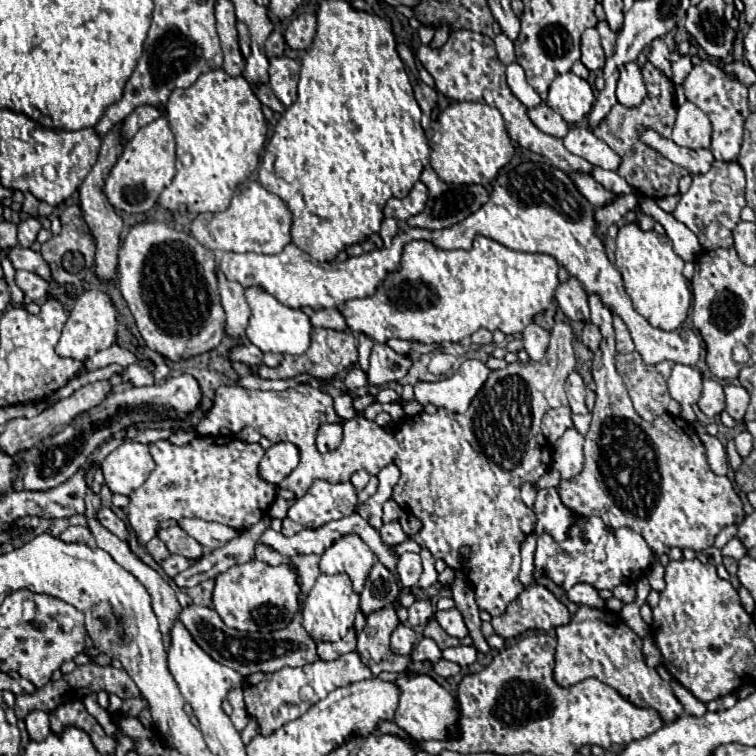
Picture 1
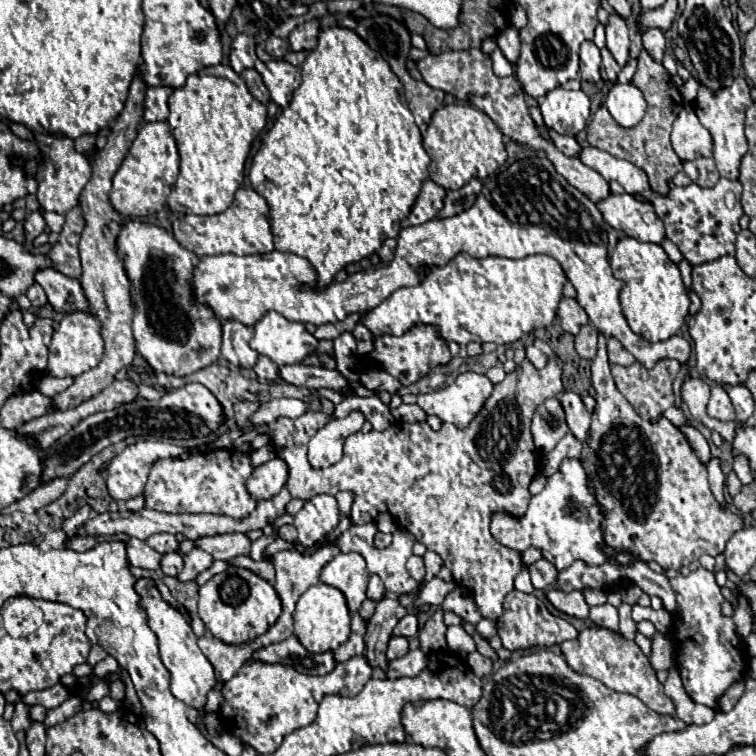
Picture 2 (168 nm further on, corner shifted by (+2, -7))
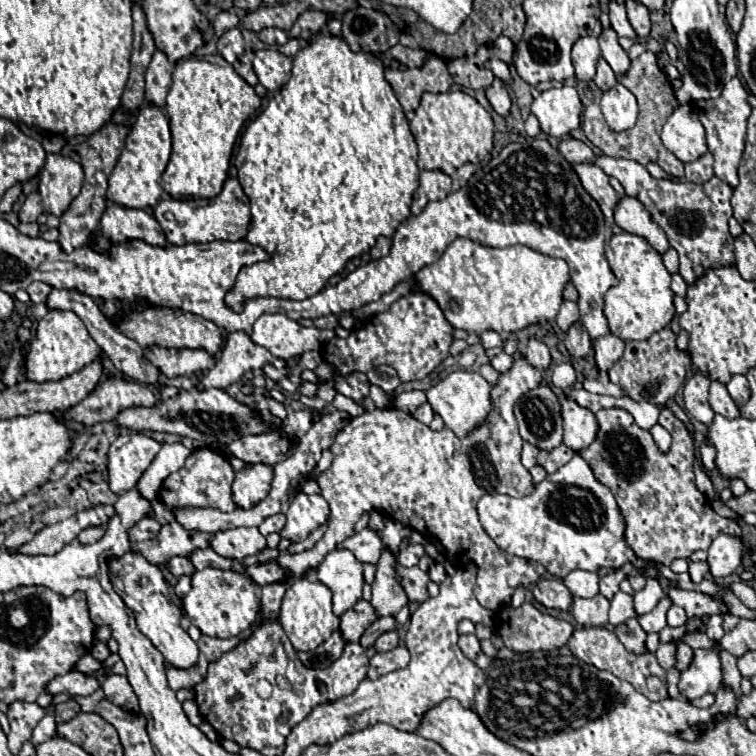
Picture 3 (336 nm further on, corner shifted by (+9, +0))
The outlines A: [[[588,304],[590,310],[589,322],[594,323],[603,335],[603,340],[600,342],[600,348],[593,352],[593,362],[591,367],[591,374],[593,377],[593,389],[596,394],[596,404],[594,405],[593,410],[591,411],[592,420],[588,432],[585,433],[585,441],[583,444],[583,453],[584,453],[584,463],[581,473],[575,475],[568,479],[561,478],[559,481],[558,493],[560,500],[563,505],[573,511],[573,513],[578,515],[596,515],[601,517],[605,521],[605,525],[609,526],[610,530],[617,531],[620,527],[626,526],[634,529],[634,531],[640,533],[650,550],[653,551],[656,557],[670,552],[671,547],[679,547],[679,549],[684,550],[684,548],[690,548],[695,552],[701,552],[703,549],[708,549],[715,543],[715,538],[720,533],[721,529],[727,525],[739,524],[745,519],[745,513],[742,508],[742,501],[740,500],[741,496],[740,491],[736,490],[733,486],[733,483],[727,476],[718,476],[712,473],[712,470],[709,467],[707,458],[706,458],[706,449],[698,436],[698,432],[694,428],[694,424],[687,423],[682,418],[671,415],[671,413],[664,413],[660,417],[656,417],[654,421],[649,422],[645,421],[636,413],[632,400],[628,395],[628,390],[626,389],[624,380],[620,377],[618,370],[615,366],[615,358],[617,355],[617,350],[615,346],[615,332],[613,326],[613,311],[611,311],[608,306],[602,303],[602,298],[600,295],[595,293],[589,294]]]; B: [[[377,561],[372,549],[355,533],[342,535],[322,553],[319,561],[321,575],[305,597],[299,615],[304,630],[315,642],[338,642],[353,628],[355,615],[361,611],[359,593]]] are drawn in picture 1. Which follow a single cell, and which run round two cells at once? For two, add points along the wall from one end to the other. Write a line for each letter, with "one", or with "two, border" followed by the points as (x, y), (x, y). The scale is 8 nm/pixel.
A: one
B: two, border (321, 573), (345, 572), (351, 580), (353, 589), (358, 594)

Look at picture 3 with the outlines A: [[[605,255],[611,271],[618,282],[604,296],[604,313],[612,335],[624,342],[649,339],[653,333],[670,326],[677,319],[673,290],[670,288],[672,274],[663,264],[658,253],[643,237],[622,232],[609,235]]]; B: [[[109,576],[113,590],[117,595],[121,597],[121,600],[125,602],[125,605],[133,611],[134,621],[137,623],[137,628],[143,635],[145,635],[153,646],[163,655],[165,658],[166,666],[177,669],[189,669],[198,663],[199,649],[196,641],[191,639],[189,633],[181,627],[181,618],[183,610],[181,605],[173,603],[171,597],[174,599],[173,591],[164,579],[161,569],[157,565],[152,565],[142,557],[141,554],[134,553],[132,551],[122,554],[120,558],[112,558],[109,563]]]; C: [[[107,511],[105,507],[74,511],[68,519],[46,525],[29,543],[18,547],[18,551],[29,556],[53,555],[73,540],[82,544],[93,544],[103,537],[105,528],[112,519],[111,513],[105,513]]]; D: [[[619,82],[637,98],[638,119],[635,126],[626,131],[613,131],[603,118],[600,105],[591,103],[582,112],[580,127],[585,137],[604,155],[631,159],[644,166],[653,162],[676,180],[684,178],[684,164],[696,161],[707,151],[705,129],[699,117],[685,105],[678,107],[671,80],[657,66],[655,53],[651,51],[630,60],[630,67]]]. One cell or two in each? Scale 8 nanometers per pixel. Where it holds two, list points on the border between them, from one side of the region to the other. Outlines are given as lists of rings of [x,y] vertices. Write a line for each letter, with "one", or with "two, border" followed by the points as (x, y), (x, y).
A: one
B: one
C: two, border (104, 528), (102, 526), (88, 526), (76, 539)
D: two, border (677, 107), (664, 121), (659, 135), (660, 140), (684, 163)

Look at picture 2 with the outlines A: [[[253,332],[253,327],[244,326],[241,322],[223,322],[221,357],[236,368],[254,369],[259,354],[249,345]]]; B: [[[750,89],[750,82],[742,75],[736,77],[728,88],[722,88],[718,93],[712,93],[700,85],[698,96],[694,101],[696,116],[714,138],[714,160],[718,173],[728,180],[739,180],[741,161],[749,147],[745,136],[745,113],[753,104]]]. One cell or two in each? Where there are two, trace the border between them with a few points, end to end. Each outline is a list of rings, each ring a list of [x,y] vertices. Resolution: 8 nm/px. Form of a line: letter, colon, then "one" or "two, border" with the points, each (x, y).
A: one
B: one

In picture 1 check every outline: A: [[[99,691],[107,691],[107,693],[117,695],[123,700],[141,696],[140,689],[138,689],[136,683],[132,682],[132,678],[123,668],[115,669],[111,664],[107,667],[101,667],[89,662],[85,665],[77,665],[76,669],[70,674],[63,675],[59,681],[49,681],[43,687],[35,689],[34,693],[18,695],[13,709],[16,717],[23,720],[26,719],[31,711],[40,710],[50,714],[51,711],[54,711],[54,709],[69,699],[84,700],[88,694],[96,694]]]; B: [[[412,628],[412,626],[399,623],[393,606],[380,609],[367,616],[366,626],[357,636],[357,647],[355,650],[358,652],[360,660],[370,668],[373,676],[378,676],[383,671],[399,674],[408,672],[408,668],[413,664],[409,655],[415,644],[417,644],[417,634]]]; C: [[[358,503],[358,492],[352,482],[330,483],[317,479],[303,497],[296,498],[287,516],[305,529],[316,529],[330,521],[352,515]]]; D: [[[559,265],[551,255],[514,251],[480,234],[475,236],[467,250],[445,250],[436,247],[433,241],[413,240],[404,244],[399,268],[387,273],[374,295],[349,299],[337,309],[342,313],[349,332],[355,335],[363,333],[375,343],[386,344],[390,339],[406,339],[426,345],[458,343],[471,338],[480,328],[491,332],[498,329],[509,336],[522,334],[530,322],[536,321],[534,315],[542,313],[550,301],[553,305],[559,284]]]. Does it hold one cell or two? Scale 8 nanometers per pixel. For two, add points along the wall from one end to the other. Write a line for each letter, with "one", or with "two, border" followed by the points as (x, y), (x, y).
A: one
B: two, border (399, 623), (391, 630), (389, 648), (395, 654), (408, 656)
C: one
D: one

